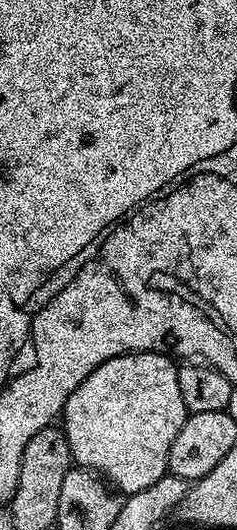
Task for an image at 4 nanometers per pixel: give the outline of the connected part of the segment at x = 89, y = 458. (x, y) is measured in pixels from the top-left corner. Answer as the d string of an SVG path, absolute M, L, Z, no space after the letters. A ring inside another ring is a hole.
M125 353L100 363L92 375L88 375L88 379L84 379L84 383L80 383L72 395L68 395L60 414L60 427L66 432L71 458L77 464L79 461L83 470L98 475L106 473L105 480L119 494L144 491L144 487L152 487L156 479L167 476L166 460L170 444L176 435L180 435L180 427L184 427L188 416L184 398L180 395L178 371L172 371L175 364L175 358L164 353ZM116 387L132 387L140 395L140 405L144 411L142 415L148 419L144 427L140 423L140 431L132 431L128 437L126 433L122 437L122 431L120 437L114 433Z

